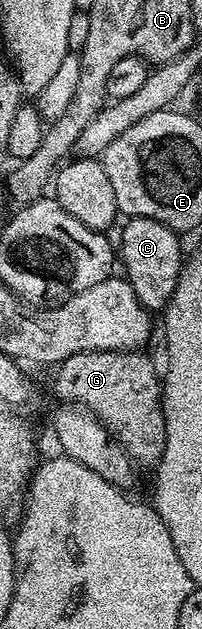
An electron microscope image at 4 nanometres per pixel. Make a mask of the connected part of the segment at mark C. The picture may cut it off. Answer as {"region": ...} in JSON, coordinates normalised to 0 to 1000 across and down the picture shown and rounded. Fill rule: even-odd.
{"region":[[[649,345],[624,353],[589,374],[589,386],[579,380],[579,405],[599,413],[599,431],[604,424],[614,431],[604,436],[649,450],[698,486],[748,498],[802,496],[906,431],[916,399],[906,405],[891,375],[856,364],[797,358],[797,351]]]}

